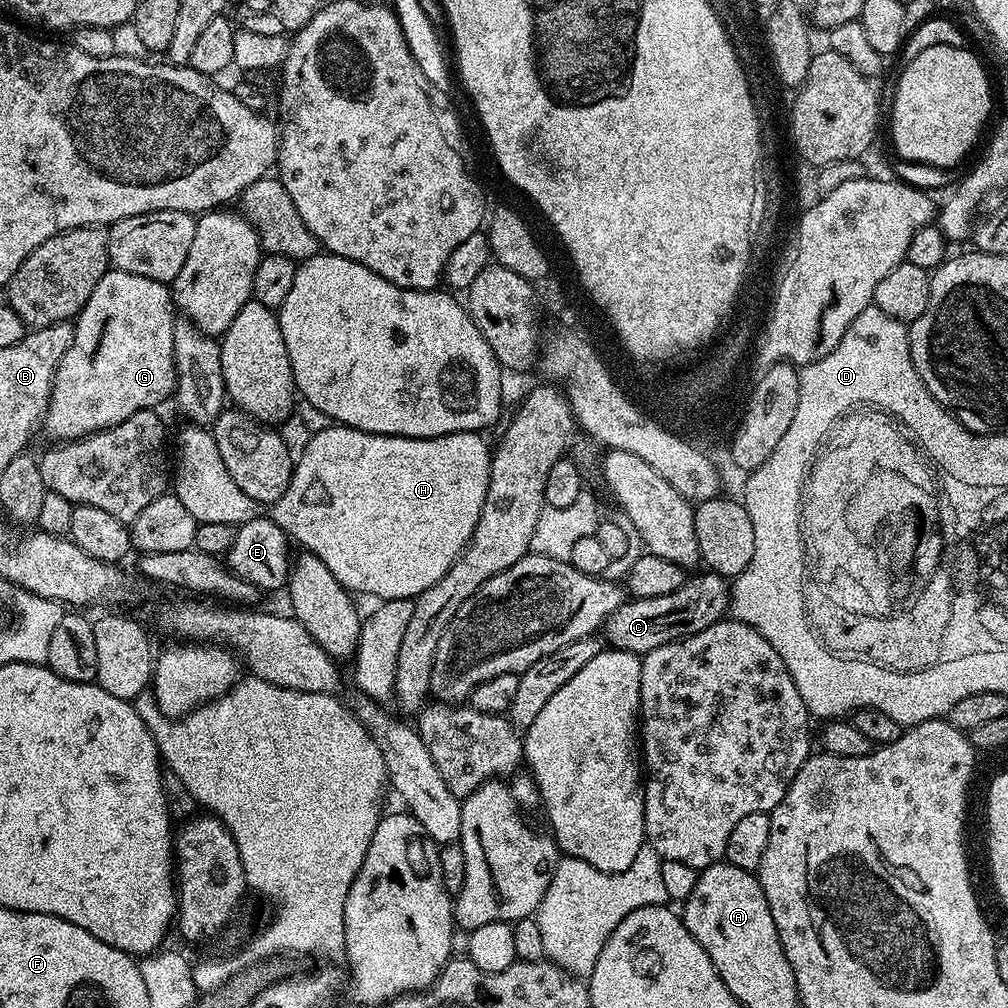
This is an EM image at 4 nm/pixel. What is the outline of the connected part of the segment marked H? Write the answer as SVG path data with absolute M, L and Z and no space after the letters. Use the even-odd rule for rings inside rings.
M333 423L331 428L321 432L311 433L305 446L294 460L290 486L286 486L284 495L285 503L296 508L296 516L287 515L283 524L283 530L289 538L296 540L301 549L314 553L322 562L326 562L326 570L338 578L343 588L353 594L365 592L368 596L377 596L377 601L412 600L423 594L438 578L454 566L454 562L464 553L464 547L470 542L474 534L474 526L478 526L478 518L482 514L482 502L486 502L486 490L490 482L490 466L492 465L492 452L490 444L483 440L480 432L451 432L445 436L431 436L429 440L416 440L412 436L379 436L373 432L363 432L357 428L346 428L342 424ZM316 508L321 512L320 520L316 517Z

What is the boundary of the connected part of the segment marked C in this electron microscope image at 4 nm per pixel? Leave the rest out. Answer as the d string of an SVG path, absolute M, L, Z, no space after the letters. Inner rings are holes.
M700 570L692 575L671 594L625 599L618 610L610 614L610 618L606 618L602 629L603 639L617 652L643 654L675 640L690 638L698 634L698 630L706 630L706 626L714 626L725 619L730 612L729 581L716 572L707 570Z

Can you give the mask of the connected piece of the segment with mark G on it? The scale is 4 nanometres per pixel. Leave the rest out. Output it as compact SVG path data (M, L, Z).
M109 270L103 278L94 286L94 294L86 302L86 306L80 311L74 321L72 329L72 345L66 354L62 354L62 362L54 374L52 383L52 396L48 400L48 409L44 412L42 432L49 436L49 441L63 442L65 440L81 440L83 436L89 436L91 432L101 432L107 428L118 426L118 422L126 422L130 414L138 414L147 408L155 409L164 399L171 397L176 390L176 367L174 366L174 301L168 284L163 284L150 278L142 278L138 274L129 272L117 272Z

